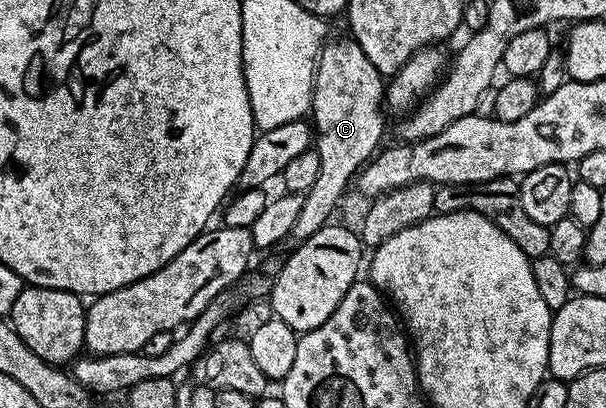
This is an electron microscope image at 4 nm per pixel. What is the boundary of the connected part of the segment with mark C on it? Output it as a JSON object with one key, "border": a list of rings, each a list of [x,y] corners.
{"border":[[[333,38],[323,45],[314,70],[310,112],[315,129],[314,150],[320,155],[320,174],[304,195],[304,206],[286,240],[289,248],[297,248],[333,218],[331,215],[346,187],[349,183],[351,186],[362,166],[377,154],[384,135],[385,86],[382,73],[369,62],[353,38]]]}

